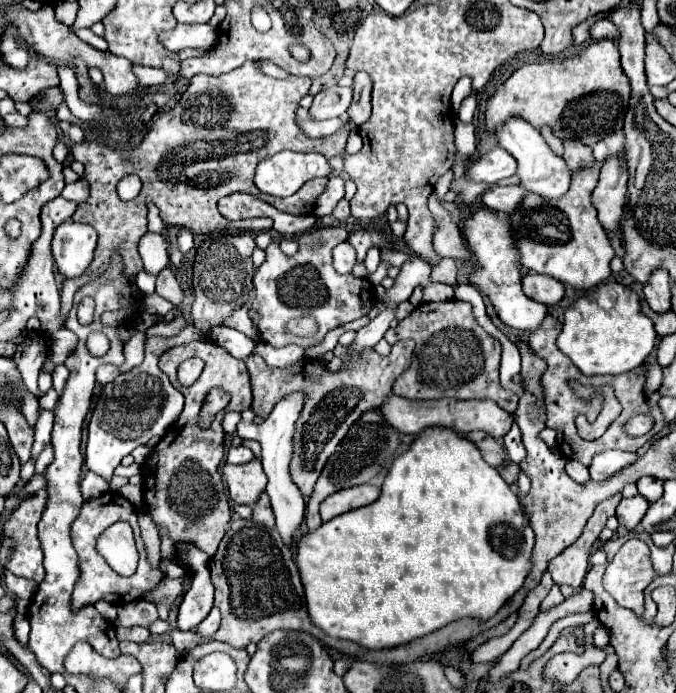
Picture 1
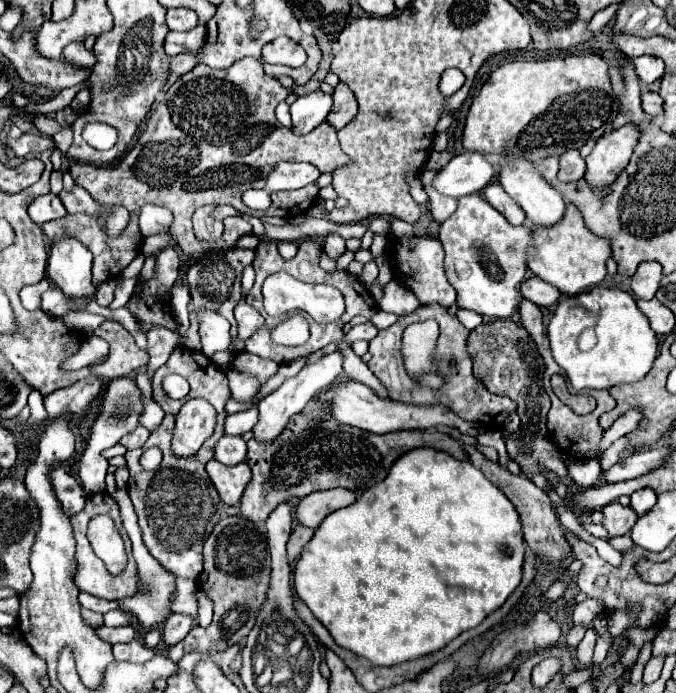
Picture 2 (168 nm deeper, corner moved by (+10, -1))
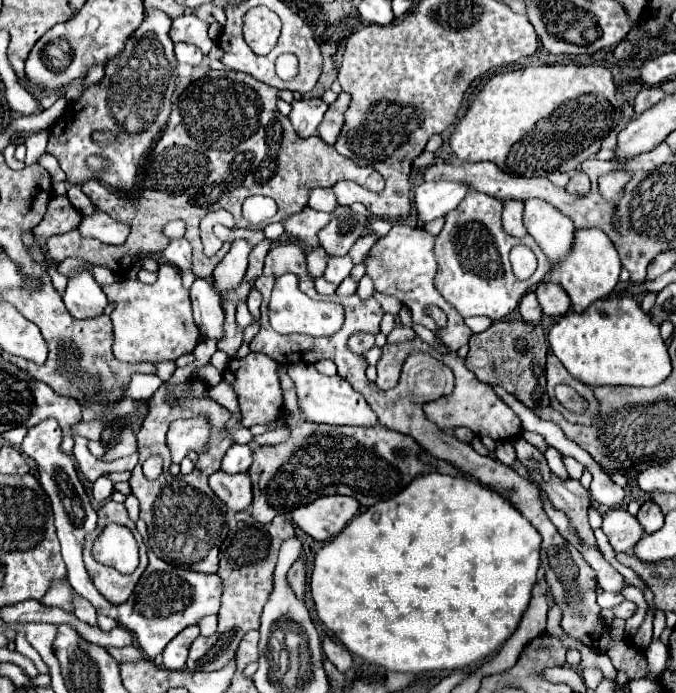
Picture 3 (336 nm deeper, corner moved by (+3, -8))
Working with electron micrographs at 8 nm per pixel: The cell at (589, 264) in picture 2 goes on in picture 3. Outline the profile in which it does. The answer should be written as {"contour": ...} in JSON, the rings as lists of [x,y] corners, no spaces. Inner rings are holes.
{"contour":[[[579,229],[575,233],[575,243],[571,253],[559,263],[559,285],[569,293],[573,311],[583,313],[593,301],[605,299],[617,285],[621,273],[619,255],[611,243],[611,239],[599,229]]]}

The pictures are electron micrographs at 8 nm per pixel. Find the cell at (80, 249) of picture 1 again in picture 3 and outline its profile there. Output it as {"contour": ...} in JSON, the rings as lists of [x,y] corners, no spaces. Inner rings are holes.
{"contour":[[[83,271],[69,279],[67,289],[63,293],[63,301],[67,311],[75,319],[91,319],[95,315],[101,315],[107,305],[103,289],[97,285],[89,271]]]}

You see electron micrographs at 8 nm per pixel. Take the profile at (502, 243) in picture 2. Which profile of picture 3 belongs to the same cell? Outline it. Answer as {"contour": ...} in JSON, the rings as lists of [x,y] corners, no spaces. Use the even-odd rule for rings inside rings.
{"contour":[[[469,191],[463,203],[459,203],[459,207],[445,217],[445,225],[435,237],[435,257],[439,263],[439,271],[435,273],[435,289],[443,295],[443,299],[447,299],[447,303],[451,303],[451,307],[457,309],[461,317],[485,315],[493,321],[503,319],[519,305],[521,297],[551,271],[549,259],[541,253],[533,237],[527,235],[523,239],[515,239],[503,231],[501,211],[503,203],[499,199]],[[515,245],[527,245],[535,251],[539,263],[537,271],[525,281],[517,281],[509,265],[509,251]]]}

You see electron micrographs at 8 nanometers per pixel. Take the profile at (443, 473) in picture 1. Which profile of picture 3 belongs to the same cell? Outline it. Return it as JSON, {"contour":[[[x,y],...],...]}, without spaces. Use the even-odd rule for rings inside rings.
{"contour":[[[427,473],[411,481],[411,487],[405,487],[399,495],[389,499],[387,503],[377,503],[369,507],[365,513],[351,519],[351,523],[329,541],[315,557],[315,569],[311,575],[311,595],[319,613],[319,619],[327,629],[335,633],[335,637],[363,661],[385,667],[389,671],[399,673],[421,673],[421,671],[441,671],[441,669],[465,669],[481,659],[495,655],[503,643],[517,631],[523,613],[529,607],[531,589],[537,583],[537,569],[541,549],[541,535],[537,529],[519,515],[519,511],[499,493],[485,489],[479,481],[471,481],[465,477],[451,477],[441,473]]]}

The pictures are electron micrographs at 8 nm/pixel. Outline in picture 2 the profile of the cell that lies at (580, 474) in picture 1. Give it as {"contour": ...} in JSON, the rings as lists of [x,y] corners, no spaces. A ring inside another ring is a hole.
{"contour":[[[596,458],[586,460],[586,462],[570,462],[566,464],[568,468],[568,476],[574,480],[576,486],[588,488],[588,486],[596,486],[600,484],[600,462]]]}

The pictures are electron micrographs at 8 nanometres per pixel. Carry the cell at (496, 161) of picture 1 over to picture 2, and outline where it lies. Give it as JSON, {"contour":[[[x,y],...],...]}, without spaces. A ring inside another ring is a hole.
{"contour":[[[480,152],[456,154],[434,178],[434,188],[452,198],[480,192],[496,176],[496,168]]]}

